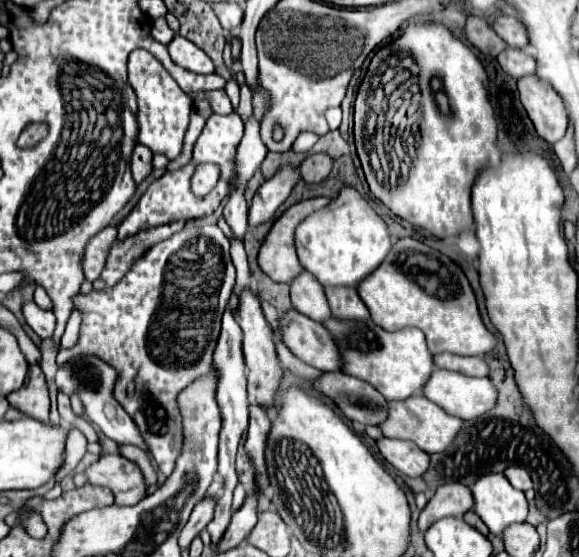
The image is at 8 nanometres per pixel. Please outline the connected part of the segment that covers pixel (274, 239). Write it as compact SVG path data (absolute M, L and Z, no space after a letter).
M327 197L301 201L293 207L289 207L273 223L273 227L271 227L269 235L265 237L265 243L261 245L261 251L259 251L259 265L273 281L291 283L303 271L303 265L299 263L297 251L295 251L295 229L307 215L323 209L329 201L331 199L327 199Z

